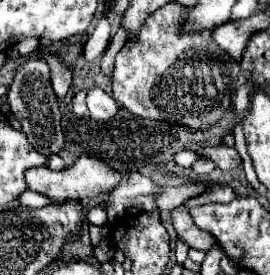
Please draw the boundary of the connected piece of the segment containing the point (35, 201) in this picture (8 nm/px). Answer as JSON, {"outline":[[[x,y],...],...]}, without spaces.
{"outline":[[[27,189],[27,191],[23,191],[23,193],[21,193],[19,203],[21,203],[21,205],[27,205],[27,207],[43,207],[43,205],[47,205],[47,203],[55,203],[55,201],[45,199],[43,195],[39,195],[39,193],[35,193],[35,191]]]}

